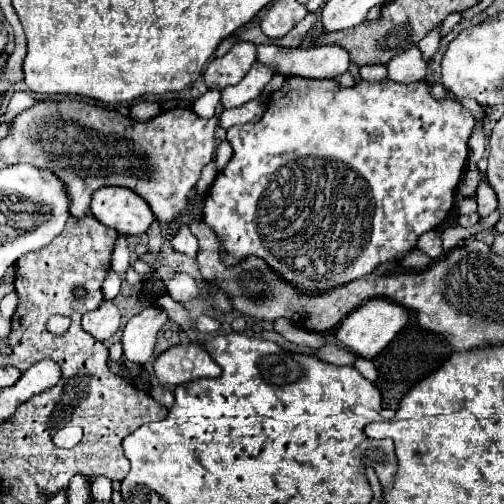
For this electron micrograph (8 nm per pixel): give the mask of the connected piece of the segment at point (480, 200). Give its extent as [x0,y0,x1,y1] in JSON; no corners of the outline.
[475,182,497,216]

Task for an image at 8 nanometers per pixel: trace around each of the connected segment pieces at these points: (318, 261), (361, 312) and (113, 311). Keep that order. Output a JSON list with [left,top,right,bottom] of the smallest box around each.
[[203,76,475,294],[335,298,409,360],[83,300,121,342]]

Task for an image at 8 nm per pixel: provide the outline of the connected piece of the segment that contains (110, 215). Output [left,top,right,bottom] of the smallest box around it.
[91,186,155,236]

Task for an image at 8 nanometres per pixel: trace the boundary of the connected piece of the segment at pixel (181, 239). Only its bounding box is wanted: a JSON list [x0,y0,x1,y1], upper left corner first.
[171,226,199,258]

